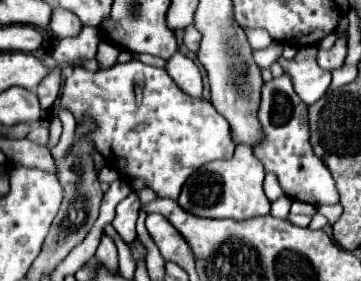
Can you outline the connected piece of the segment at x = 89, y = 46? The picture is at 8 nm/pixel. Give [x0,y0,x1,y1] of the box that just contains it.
[52,26,236,200]

